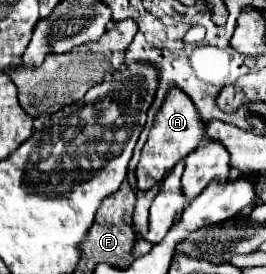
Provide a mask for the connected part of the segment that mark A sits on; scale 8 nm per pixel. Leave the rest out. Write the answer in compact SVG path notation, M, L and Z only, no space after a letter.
M169 87L165 93L165 101L161 109L155 113L153 127L149 131L149 137L145 141L145 147L141 151L139 165L135 169L137 175L137 187L139 189L151 189L157 181L161 181L187 153L197 149L201 141L205 139L205 123L203 117L199 115L195 103L191 97L187 97L185 91L179 87Z

